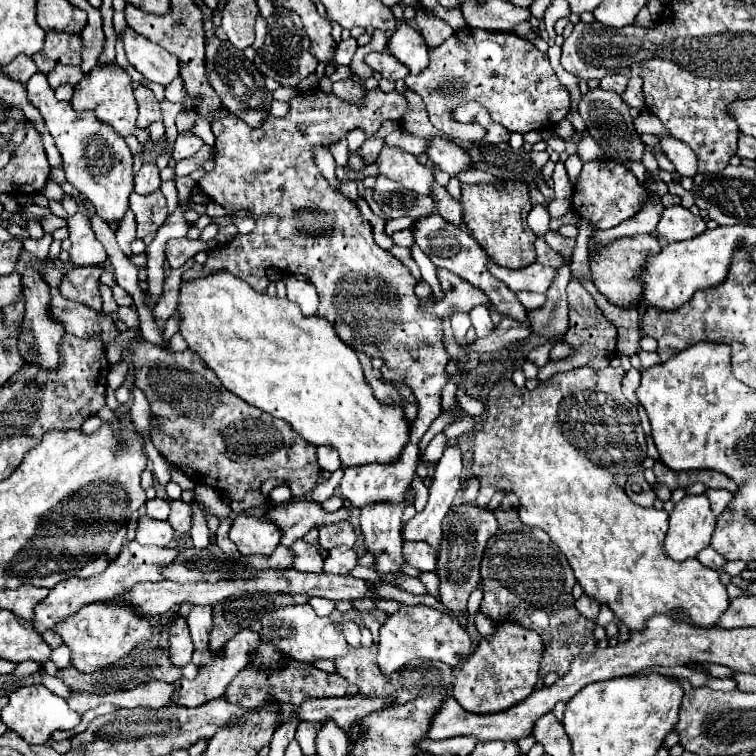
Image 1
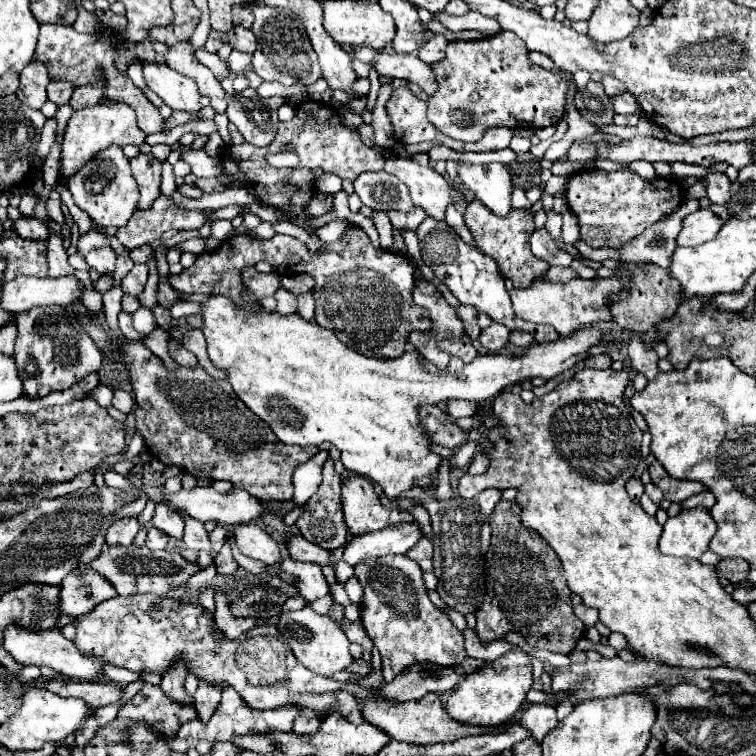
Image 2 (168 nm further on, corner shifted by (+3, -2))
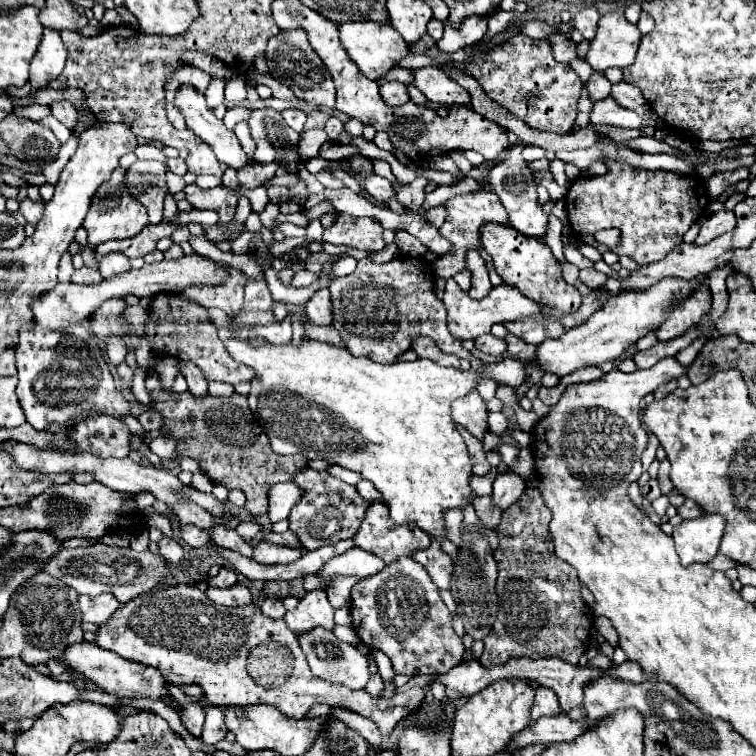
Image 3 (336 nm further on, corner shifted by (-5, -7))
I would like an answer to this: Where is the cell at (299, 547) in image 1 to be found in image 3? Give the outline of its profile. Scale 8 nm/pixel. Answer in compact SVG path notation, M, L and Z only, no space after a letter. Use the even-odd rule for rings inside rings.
M307 591L301 599L295 611L285 613L287 627L297 635L305 635L313 631L315 627L323 627L333 631L333 607L325 595L325 591Z

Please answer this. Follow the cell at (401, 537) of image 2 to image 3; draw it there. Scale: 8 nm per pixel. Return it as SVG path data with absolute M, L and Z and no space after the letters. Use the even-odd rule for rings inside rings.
M353 547L323 565L323 569L317 573L319 583L321 583L319 589L327 591L331 587L331 583L343 575L355 575L355 577L365 579L369 575L379 573L383 567L385 567L385 563L381 563L381 559L377 555Z

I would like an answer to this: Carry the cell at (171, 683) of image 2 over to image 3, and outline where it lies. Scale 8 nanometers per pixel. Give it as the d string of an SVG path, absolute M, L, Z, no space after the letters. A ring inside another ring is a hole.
M201 703L185 705L185 711L183 711L183 715L181 715L181 723L185 725L185 729L187 729L191 735L201 737L203 721L205 721L205 713L201 711Z

